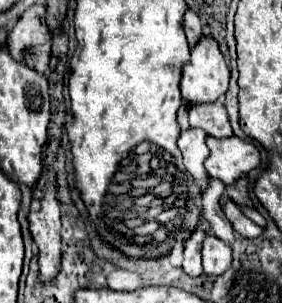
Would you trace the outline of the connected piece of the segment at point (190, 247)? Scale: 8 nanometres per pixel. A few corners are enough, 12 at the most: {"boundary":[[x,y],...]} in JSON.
{"boundary":[[202,220],[198,230],[184,244],[182,270],[188,276],[200,276],[200,246],[206,234]]}

